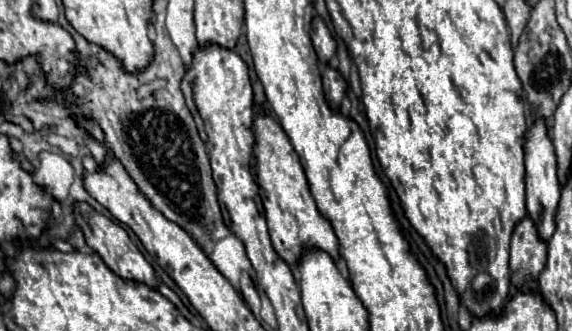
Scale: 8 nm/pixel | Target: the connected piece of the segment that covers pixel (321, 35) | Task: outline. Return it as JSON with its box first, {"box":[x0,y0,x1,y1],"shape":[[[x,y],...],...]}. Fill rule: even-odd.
{"box":[312,17,336,63],"shape":[[[320,17],[312,21],[312,43],[320,63],[328,63],[336,55],[336,41]]]}

